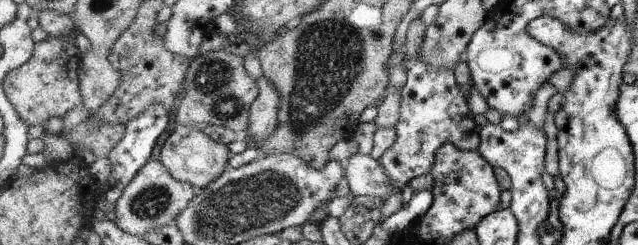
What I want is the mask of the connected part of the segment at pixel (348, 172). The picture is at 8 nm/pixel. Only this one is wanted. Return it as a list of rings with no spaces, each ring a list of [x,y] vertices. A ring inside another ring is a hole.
[[[358,152],[349,159],[349,164],[345,168],[345,177],[348,186],[354,196],[375,196],[383,200],[389,198],[393,193],[402,192],[402,188],[394,188],[389,191],[388,176],[382,170],[380,162],[370,154]]]

